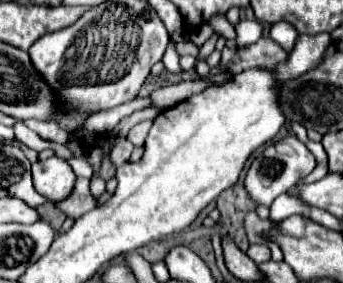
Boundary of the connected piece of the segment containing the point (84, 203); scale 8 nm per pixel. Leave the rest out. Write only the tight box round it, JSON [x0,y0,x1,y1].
[57,178,97,218]

